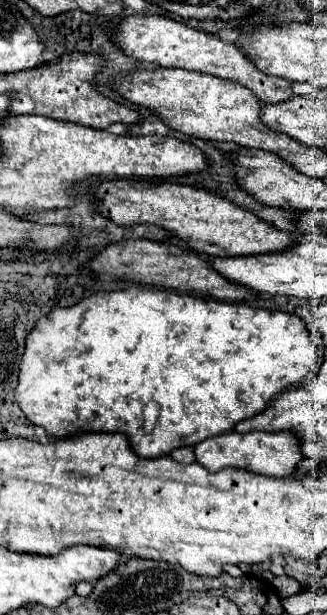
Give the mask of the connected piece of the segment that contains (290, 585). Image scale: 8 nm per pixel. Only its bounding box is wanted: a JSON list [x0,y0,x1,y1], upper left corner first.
[273,575,301,598]

